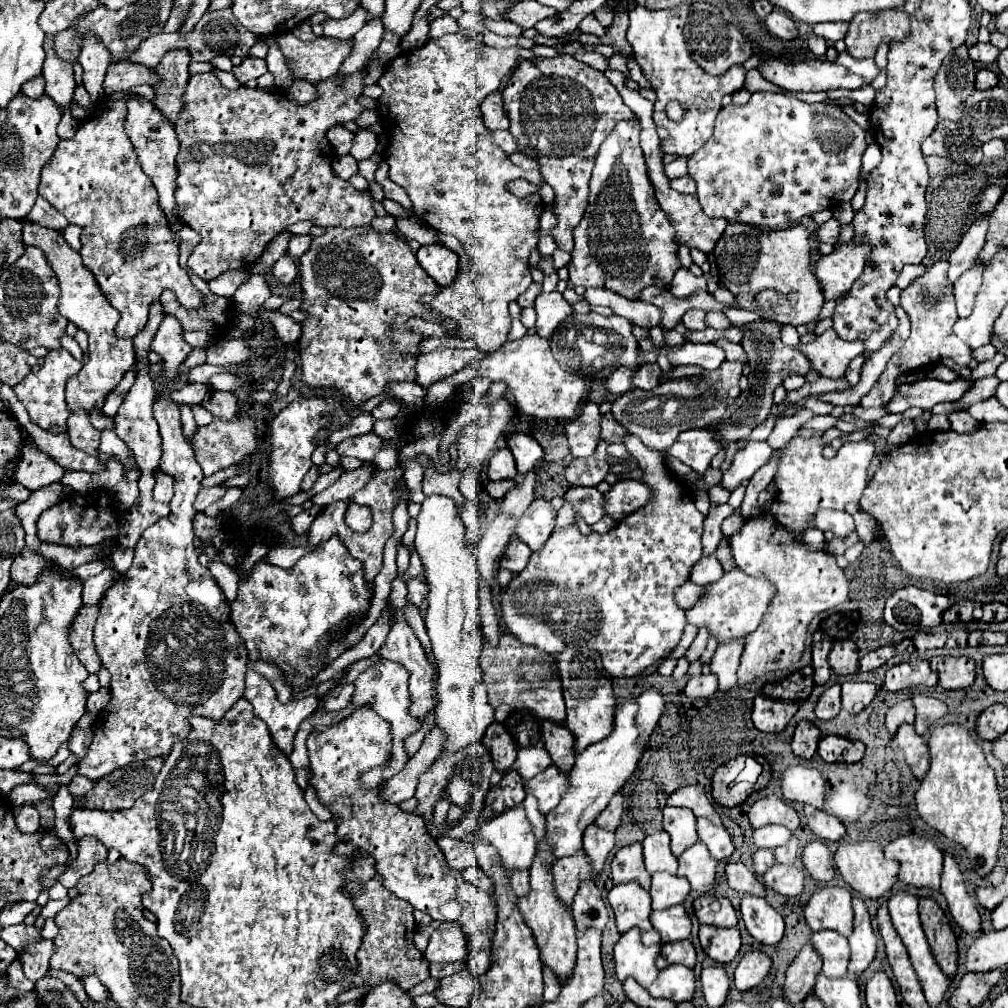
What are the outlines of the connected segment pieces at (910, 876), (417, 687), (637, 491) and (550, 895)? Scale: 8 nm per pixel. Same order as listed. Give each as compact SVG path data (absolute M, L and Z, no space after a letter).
M907 834L907 836L901 836L901 838L893 840L891 844L887 844L883 852L885 852L885 858L897 860L901 864L899 880L903 884L915 886L915 888L939 890L939 876L941 876L941 868L943 868L943 854L941 854L941 850L935 846L935 842L931 838L919 838L919 836Z
M395 610L397 612L397 620L391 628L391 632L387 634L385 642L381 644L381 648L377 650L377 654L385 660L393 660L393 662L399 662L403 664L411 678L409 678L409 694L411 694L411 706L409 706L409 714L413 714L413 718L417 718L419 722L425 720L425 716L435 708L435 698L433 698L433 688L435 688L435 670L431 668L431 664L427 662L425 654L423 654L423 648L421 648L421 642L415 638L413 630L407 626L405 618L403 618L403 612L401 610Z
M619 480L605 494L605 514L613 520L621 520L625 514L645 506L649 502L649 488L637 480Z
M543 838L541 846L539 846L539 854L535 856L535 862L533 862L533 866L529 870L531 872L531 892L527 896L519 898L519 910L521 910L521 916L525 918L525 924L531 928L533 938L535 938L535 942L539 946L541 964L547 966L547 968L551 968L553 974L555 974L555 978L563 986L571 978L571 972L573 972L573 966L575 966L575 952L577 952L575 926L573 926L571 914L563 908L563 904L559 902L559 898L557 898L557 894L553 890L553 876L543 866L545 860L547 862L555 862L549 844Z

